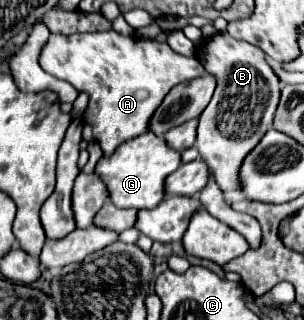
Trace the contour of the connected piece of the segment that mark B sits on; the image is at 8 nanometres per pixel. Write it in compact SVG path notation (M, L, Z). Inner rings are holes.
M217 33L203 39L203 43L197 47L197 59L205 71L215 77L217 87L213 99L199 115L195 147L199 149L199 155L207 163L209 171L215 175L219 187L223 191L233 191L239 189L237 171L243 155L247 155L247 151L259 143L273 121L281 97L279 77L273 73L267 63L267 55L259 47L233 39L229 33Z

